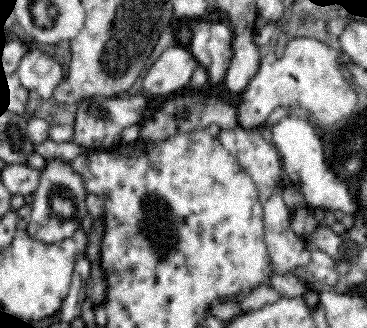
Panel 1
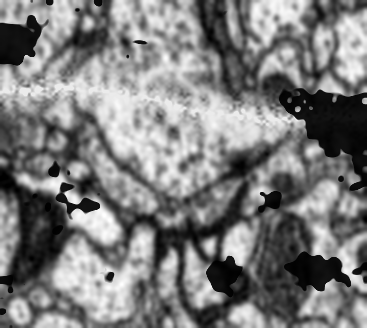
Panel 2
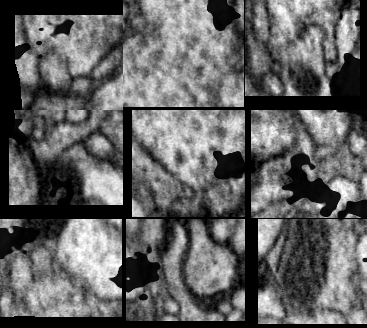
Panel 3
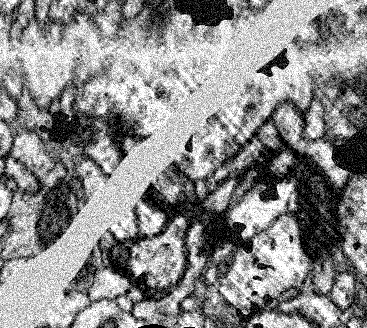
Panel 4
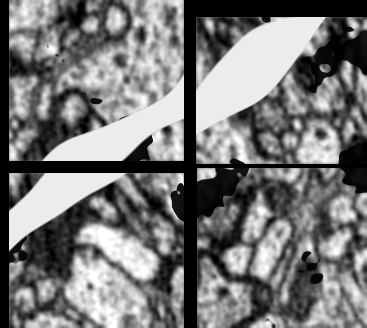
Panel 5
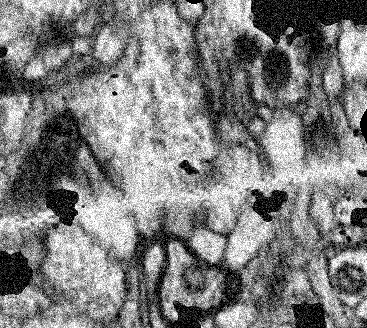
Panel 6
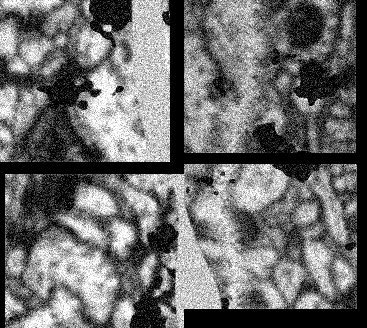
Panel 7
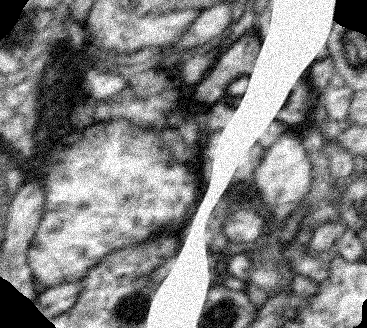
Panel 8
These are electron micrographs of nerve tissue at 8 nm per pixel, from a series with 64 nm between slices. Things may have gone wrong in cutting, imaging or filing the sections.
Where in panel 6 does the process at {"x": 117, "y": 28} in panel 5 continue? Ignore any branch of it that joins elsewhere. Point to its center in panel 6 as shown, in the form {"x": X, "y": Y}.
{"x": 110, "y": 44}

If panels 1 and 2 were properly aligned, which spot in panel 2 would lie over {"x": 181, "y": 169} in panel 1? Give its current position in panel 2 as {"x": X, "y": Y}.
{"x": 192, "y": 159}

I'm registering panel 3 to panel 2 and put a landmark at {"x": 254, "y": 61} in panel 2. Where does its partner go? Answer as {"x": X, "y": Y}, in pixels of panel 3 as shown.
{"x": 278, "y": 45}

